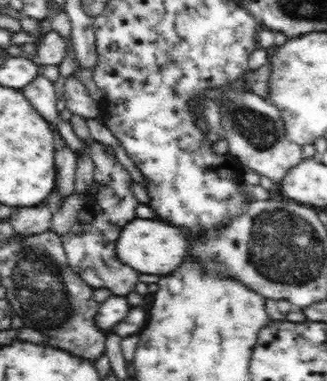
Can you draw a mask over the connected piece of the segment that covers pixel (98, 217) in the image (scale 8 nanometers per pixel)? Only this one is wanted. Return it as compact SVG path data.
M94 141L89 144L91 159L95 165L93 170L93 185L83 195L84 208L79 220L67 234L60 236L60 241L66 254L67 264L73 272L93 288L109 288L115 296L127 296L135 290L137 272L129 270L116 256L114 244L120 230L133 222L135 210L139 202L131 192L133 183L128 172L117 161L115 154L110 154L105 145Z

